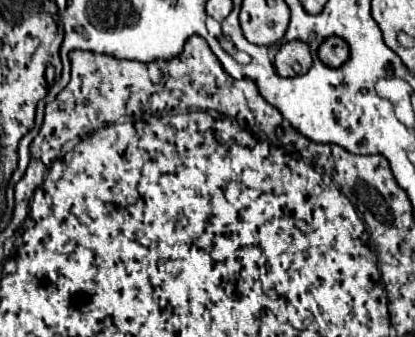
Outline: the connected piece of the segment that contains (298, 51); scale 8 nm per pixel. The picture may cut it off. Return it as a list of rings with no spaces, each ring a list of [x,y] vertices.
[[[288,41],[280,45],[274,59],[274,67],[282,77],[304,75],[310,69],[310,65],[312,65],[312,55],[308,43],[304,41]]]

